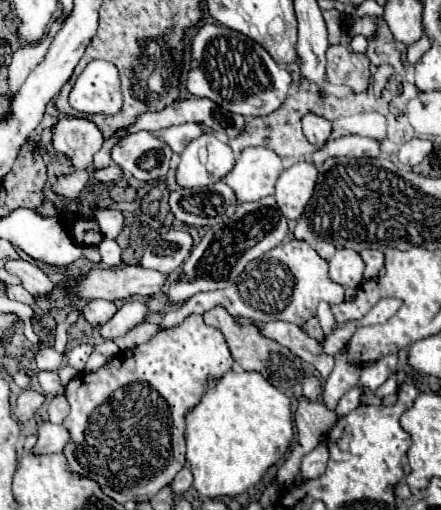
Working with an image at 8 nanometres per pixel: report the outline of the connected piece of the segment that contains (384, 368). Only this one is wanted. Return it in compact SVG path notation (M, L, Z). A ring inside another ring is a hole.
M389 353L385 355L383 359L375 361L371 367L365 367L361 371L361 379L359 383L369 389L369 391L375 391L381 383L385 383L385 379L397 369L397 353Z

